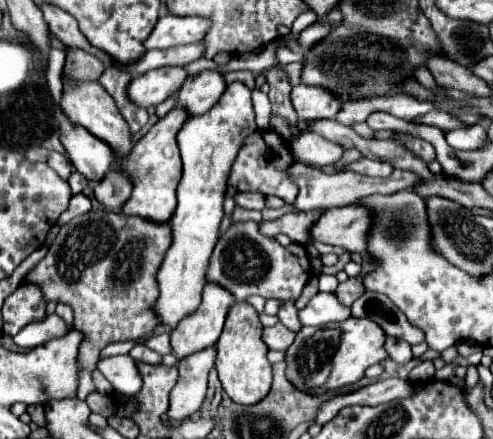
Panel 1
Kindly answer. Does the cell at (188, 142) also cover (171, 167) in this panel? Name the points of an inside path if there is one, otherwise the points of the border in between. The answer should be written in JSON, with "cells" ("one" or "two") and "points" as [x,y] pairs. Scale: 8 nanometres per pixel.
{"cells":"two","points":[[170,222],[172,215],[176,212],[177,188],[183,173],[177,136],[180,129],[183,129],[185,122],[189,119],[189,116]]}

